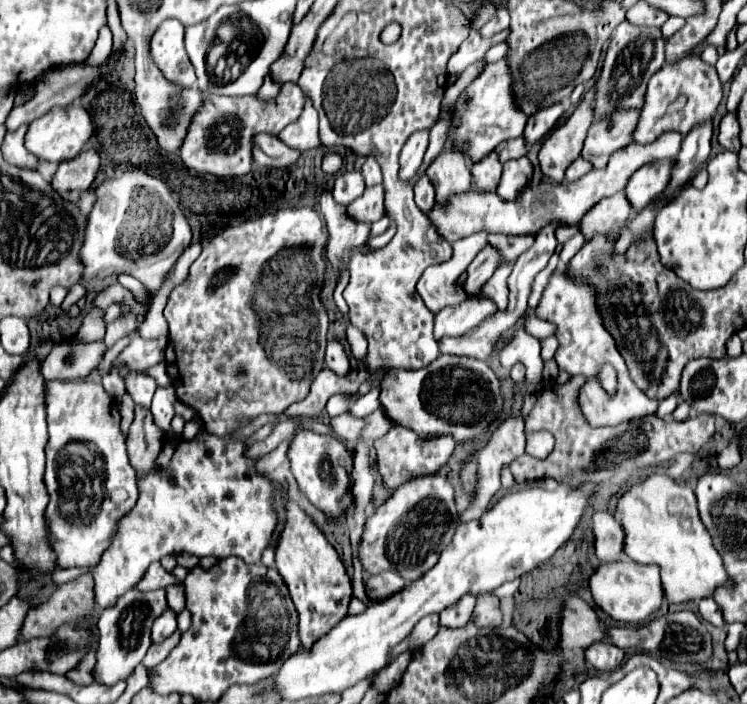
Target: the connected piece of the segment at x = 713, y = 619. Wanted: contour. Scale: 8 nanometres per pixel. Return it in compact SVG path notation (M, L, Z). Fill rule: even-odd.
M711 596L699 600L699 614L701 614L703 620L711 622L713 626L725 626L725 622L721 622L721 610L717 610Z

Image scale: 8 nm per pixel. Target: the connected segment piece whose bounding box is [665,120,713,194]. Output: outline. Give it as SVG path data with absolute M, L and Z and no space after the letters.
M707 120L707 122L701 122L699 126L695 126L683 138L681 152L679 152L677 162L673 166L673 182L669 182L669 190L665 190L665 194L677 192L679 186L687 184L687 180L709 158L709 152L711 152L711 134L713 134L713 124L711 124L711 120Z

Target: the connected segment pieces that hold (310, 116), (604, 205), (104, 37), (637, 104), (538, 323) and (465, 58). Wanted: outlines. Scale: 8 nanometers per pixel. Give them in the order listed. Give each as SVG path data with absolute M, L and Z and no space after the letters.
M305 96L305 108L303 114L299 116L299 120L295 120L293 124L289 124L279 138L291 146L291 148L299 148L299 150L311 150L311 148L319 148L321 140L319 140L319 132L317 132L317 110L311 106L311 98Z
M623 190L609 198L603 198L589 210L589 214L585 214L585 220L581 220L581 230L585 234L585 240L589 240L595 232L613 234L621 230L621 226L627 224L631 212L633 208L629 206L629 200Z
M103 26L99 30L99 40L97 40L97 44L89 56L89 62L101 62L111 52L111 48L113 48L113 34L111 34L109 26Z
M621 22L611 38L611 44L605 54L603 72L597 80L597 96L595 96L595 114L609 114L621 108L641 108L645 102L645 90L649 78L665 64L665 36L661 28L651 26L635 26L631 22Z
M529 310L529 316L527 316L527 320L525 320L525 330L527 330L529 334L533 334L535 338L539 338L539 340L549 338L549 336L555 336L555 332L557 332L557 328L555 328L553 324L537 318L537 316L533 314L533 310Z
M509 28L495 34L493 38L483 38L477 30L473 30L473 34L469 34L469 38L461 44L461 48L453 54L453 58L449 60L449 74L453 72L463 72L469 64L481 60L485 56L485 52L497 44L497 42L503 42L505 36L509 36Z

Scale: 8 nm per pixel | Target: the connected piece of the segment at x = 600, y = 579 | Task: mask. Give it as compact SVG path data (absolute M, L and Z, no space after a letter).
M629 558L617 562L603 562L589 578L589 588L595 604L613 620L625 624L637 624L655 612L663 602L663 590L659 580L659 566L655 564L637 564Z

